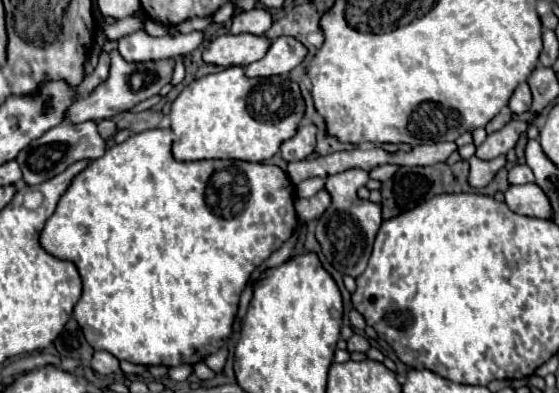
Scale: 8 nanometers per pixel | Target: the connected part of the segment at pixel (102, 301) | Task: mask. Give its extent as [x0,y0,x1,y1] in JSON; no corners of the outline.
[40,130,296,366]

